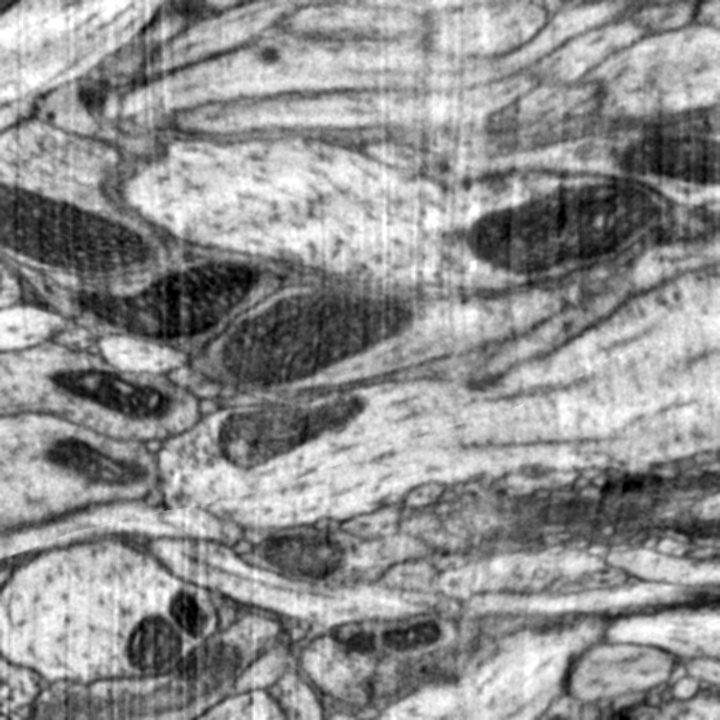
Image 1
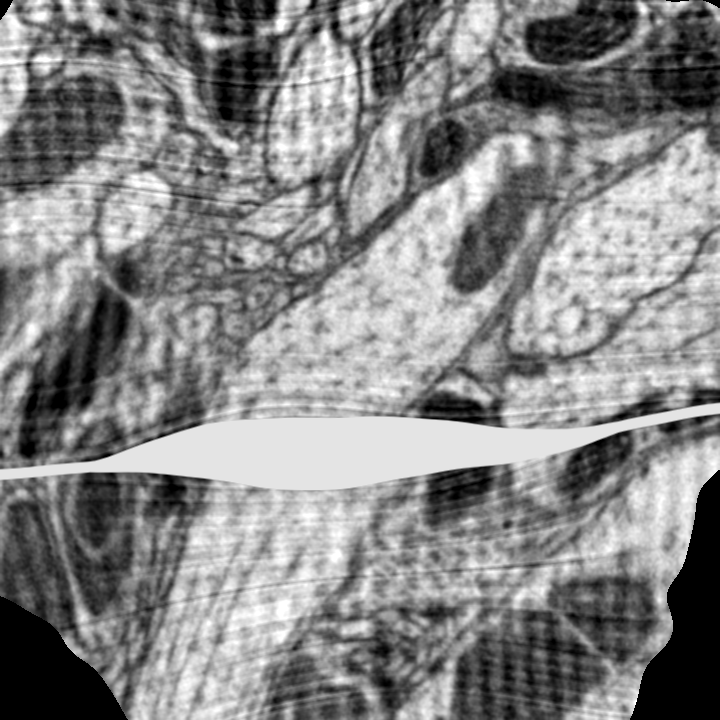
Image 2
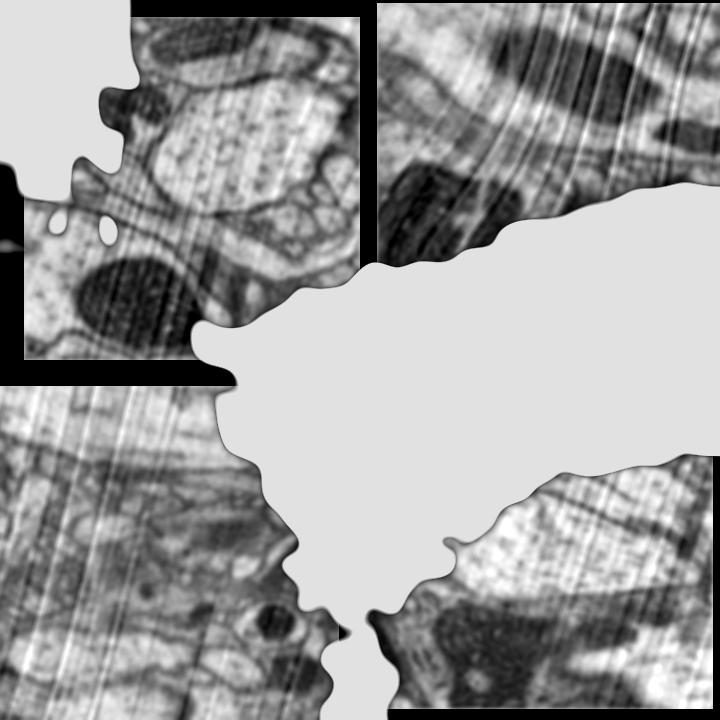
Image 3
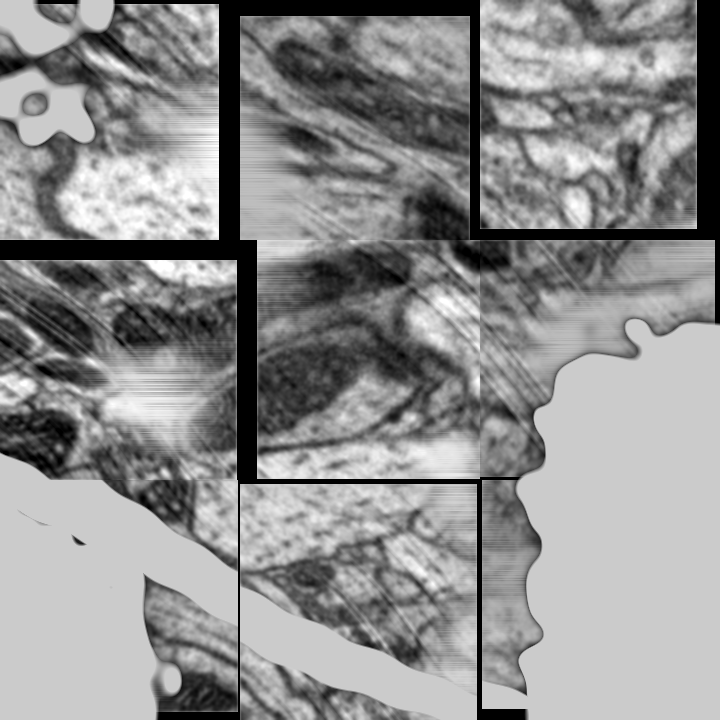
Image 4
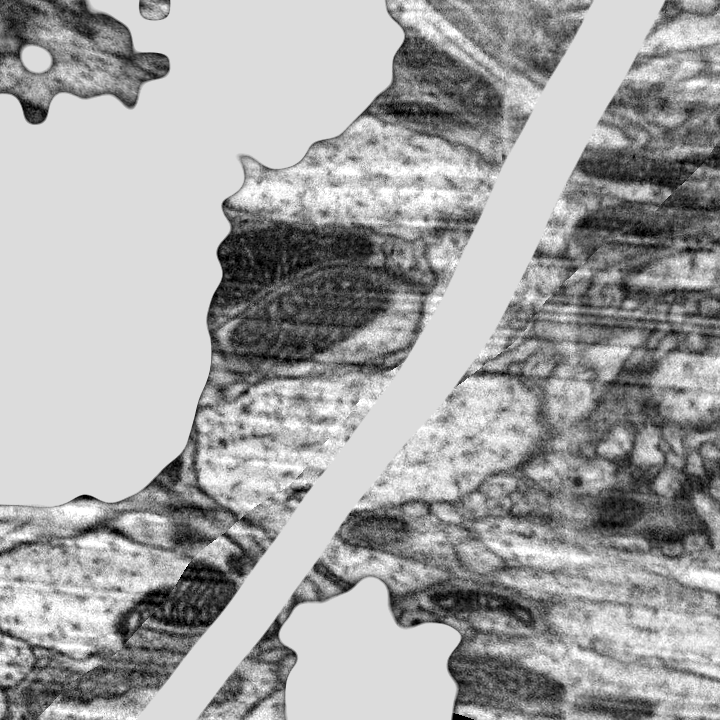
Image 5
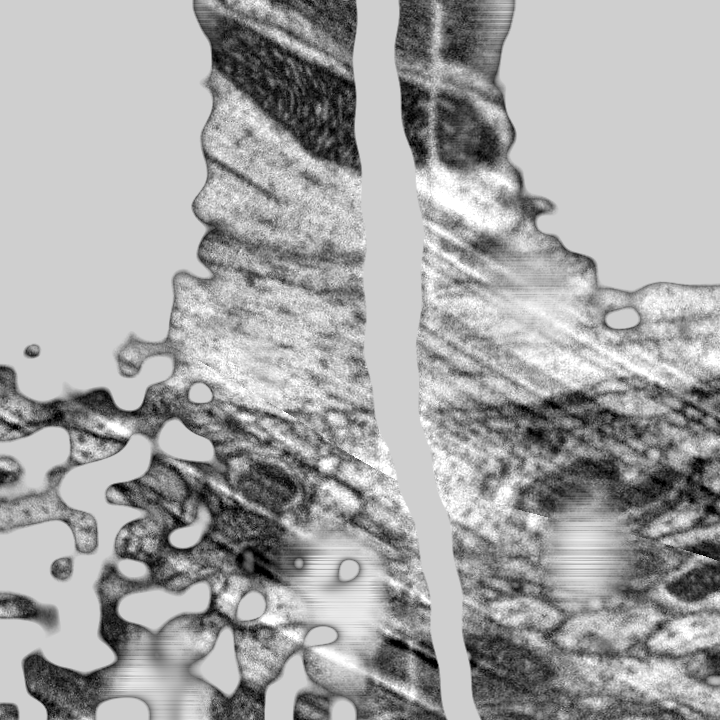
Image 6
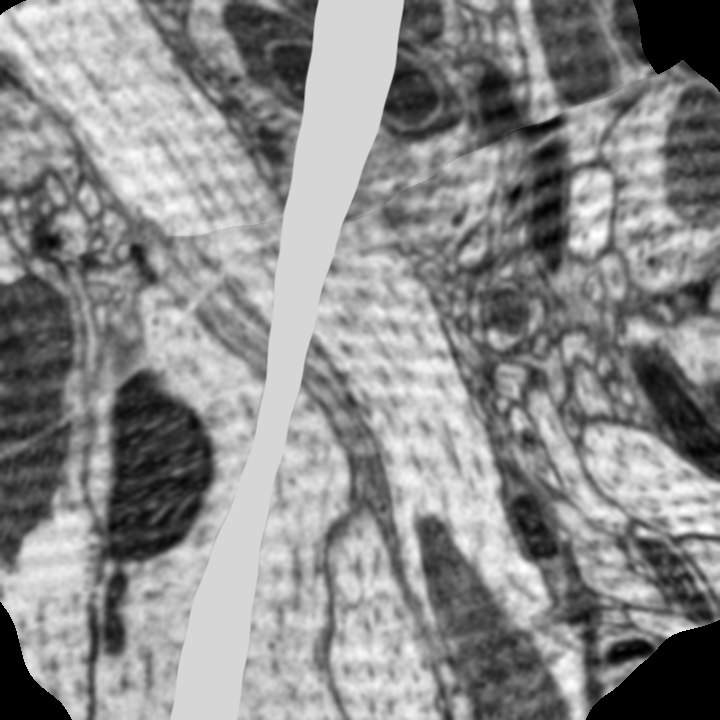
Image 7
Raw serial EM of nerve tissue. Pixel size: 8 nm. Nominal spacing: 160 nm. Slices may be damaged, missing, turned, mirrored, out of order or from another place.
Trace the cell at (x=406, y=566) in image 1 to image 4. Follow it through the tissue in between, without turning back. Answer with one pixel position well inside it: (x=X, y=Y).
(x=402, y=588)

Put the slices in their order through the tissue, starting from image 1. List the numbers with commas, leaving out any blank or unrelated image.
1, 5, 4, 3, 2, 7, 6

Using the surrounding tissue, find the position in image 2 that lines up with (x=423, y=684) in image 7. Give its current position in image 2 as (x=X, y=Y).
(x=617, y=195)

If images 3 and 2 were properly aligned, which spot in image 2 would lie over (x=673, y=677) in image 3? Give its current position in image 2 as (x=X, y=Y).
(x=396, y=301)

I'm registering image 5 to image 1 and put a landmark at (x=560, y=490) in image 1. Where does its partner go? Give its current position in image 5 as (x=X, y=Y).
(x=635, y=480)

